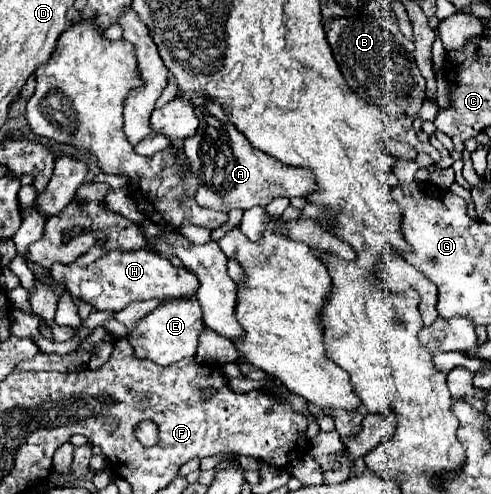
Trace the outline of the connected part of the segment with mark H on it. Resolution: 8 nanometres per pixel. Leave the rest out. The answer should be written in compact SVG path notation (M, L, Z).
M98 240L88 252L84 252L72 264L56 262L52 268L52 278L60 282L74 298L92 304L96 310L118 312L134 300L150 298L180 298L194 296L198 290L198 280L186 268L174 268L172 262L156 252L140 250L106 250L104 242Z

